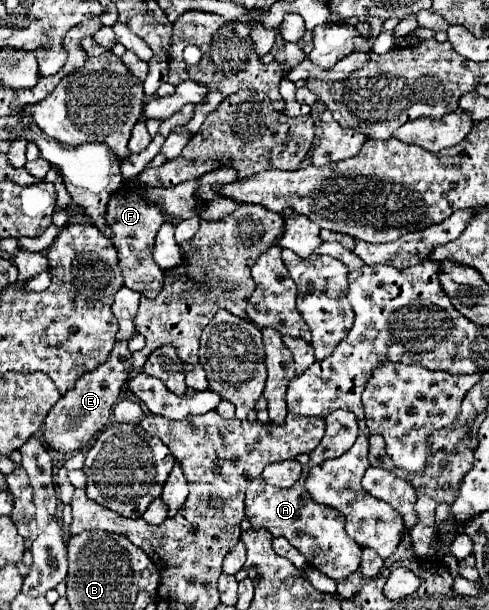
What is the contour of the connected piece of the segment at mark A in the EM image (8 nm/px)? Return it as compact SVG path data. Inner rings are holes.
M309 466L303 468L301 480L297 480L291 488L277 488L267 484L263 478L255 478L247 488L245 514L253 528L267 528L275 538L287 538L307 558L309 566L327 574L335 582L341 582L359 568L361 546L345 532L345 518L337 510L321 506L309 498L305 490L307 472Z

